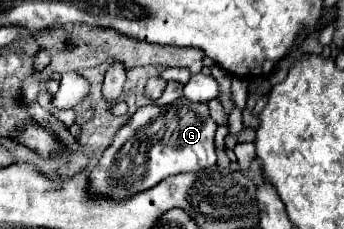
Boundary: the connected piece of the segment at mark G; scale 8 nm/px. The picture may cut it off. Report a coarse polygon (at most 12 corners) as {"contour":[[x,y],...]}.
{"contour":[[206,104],[140,106],[92,170],[128,198],[212,168]]}

